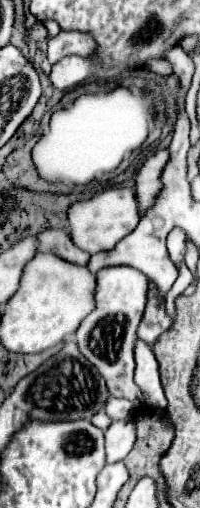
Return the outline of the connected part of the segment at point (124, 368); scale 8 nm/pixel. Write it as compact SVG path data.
M109 266L97 272L97 308L89 314L77 330L77 344L81 354L101 372L111 396L127 398L135 410L143 408L143 394L133 380L135 370L135 342L137 328L147 308L149 280L143 272L131 266Z

